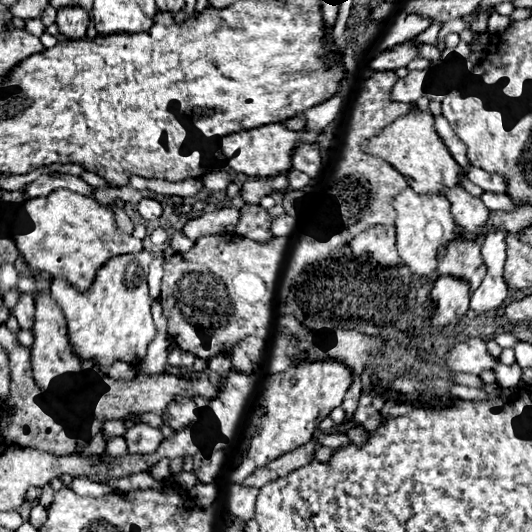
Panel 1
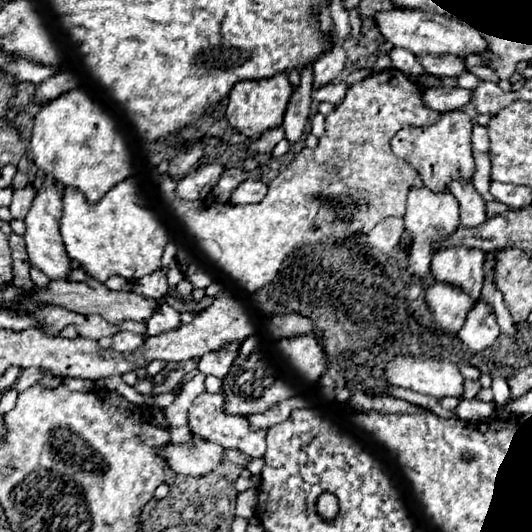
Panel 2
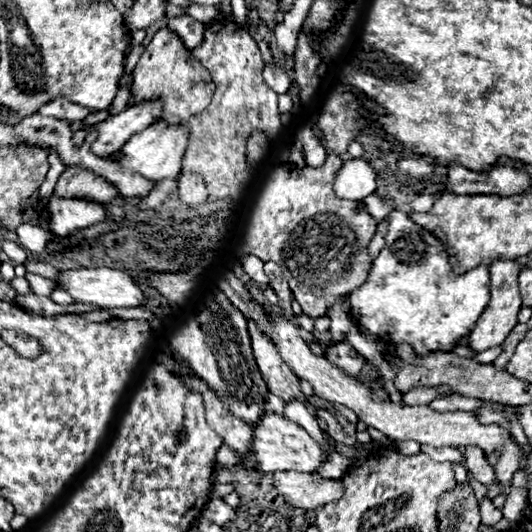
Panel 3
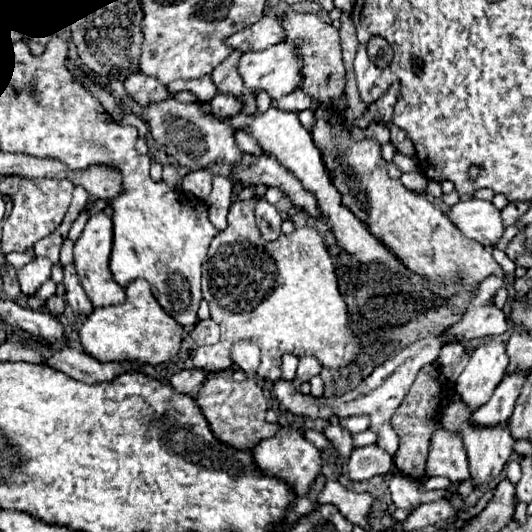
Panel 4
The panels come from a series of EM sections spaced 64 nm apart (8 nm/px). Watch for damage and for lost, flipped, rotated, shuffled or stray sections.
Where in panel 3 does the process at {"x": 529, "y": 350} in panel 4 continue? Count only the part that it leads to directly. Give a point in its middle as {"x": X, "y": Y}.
{"x": 76, "y": 183}

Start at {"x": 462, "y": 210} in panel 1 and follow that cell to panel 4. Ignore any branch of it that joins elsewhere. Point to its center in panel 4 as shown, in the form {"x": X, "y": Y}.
{"x": 497, "y": 411}

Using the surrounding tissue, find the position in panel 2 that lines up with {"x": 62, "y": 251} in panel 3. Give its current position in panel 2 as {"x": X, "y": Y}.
{"x": 449, "y": 344}

